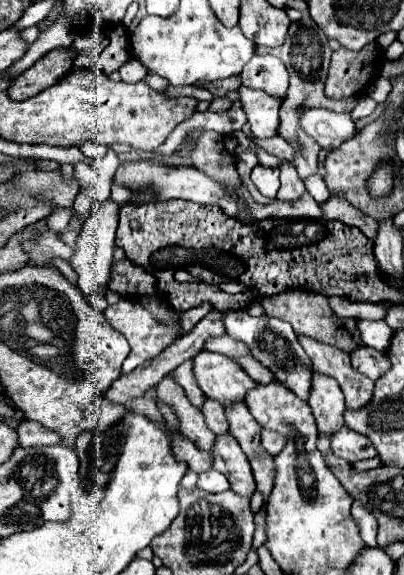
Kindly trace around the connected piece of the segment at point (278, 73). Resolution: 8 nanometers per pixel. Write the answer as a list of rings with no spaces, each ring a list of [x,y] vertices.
[[[252,56],[252,60],[242,70],[242,84],[264,90],[270,96],[280,100],[286,98],[288,92],[288,70],[274,56]]]

